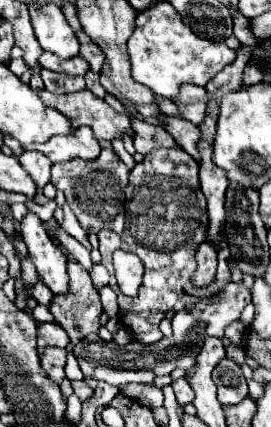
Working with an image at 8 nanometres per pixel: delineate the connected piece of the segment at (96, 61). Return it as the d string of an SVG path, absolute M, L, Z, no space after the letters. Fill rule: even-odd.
M83 29L77 31L75 35L77 35L79 43L81 43L81 51L79 51L79 55L87 59L87 63L91 65L93 71L101 71L101 67L103 67L103 53L101 53L101 49L89 39L89 35L87 35Z

